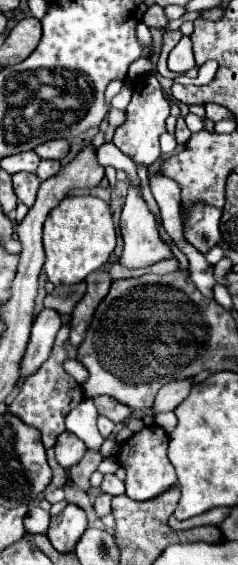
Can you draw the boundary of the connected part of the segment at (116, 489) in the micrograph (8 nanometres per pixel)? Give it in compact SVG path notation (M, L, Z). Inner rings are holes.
M107 474L103 478L101 490L107 492L107 494L111 494L111 496L119 496L119 494L125 494L125 484L115 474Z

